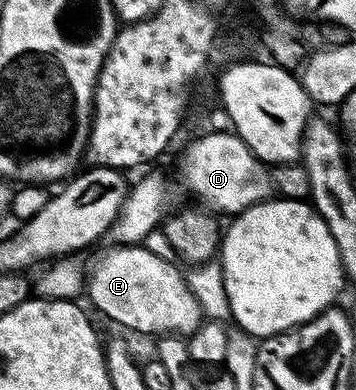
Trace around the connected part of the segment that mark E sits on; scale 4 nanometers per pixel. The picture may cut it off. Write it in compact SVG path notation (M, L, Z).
M116 246L112 251L100 257L88 274L86 294L90 296L93 306L108 319L118 325L140 334L171 334L174 336L191 337L192 333L203 325L204 317L201 305L198 304L184 274L169 259L158 257L146 246Z

